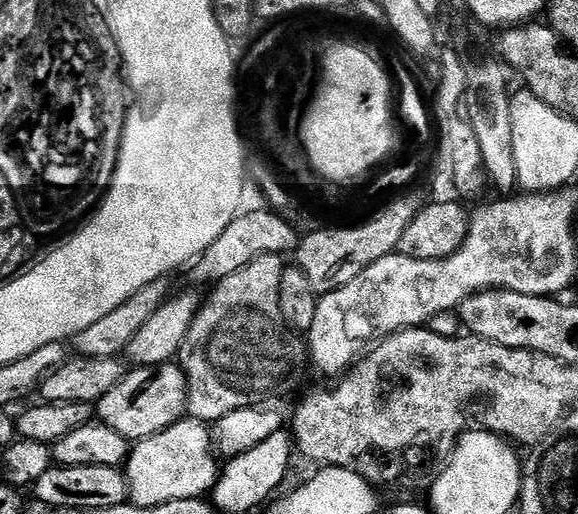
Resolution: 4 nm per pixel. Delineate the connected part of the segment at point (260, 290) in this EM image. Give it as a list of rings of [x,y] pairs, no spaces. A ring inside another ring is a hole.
[[[264,254],[208,291],[179,355],[189,385],[188,417],[215,424],[239,408],[261,406],[307,366],[306,339],[286,328],[279,312],[282,269],[282,255]]]

